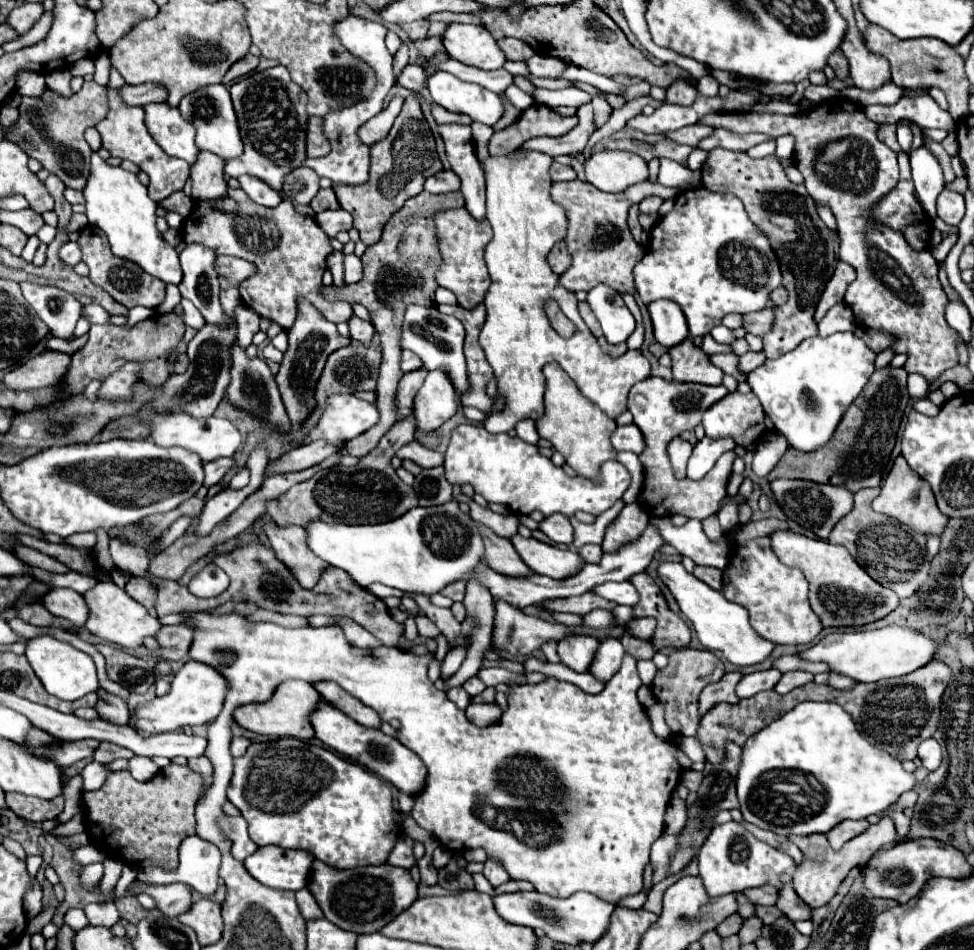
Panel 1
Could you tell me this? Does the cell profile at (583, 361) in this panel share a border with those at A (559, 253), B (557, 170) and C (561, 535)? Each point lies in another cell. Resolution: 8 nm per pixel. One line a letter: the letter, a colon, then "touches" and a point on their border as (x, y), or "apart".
A: touches (547, 261)
B: touches (549, 173)
C: apart

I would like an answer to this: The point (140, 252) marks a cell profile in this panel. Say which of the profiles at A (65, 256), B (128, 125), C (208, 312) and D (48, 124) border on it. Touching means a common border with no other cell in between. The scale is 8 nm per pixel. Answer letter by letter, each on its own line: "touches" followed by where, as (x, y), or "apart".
A: apart
B: touches (151, 197)
C: touches (181, 269)
D: touches (88, 174)

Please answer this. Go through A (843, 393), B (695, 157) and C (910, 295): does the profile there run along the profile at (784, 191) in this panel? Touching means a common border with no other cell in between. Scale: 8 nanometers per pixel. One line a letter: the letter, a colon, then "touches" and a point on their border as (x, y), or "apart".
A: touches (791, 349)
B: touches (704, 161)
C: touches (809, 195)

